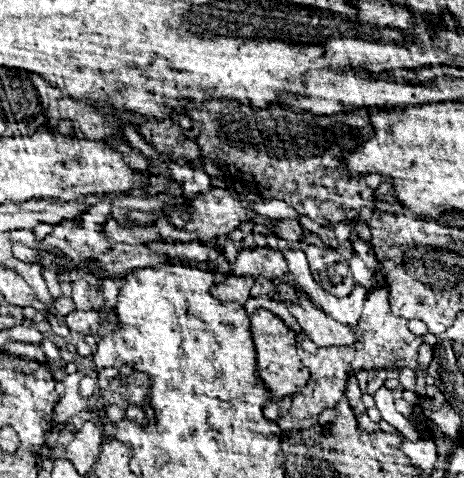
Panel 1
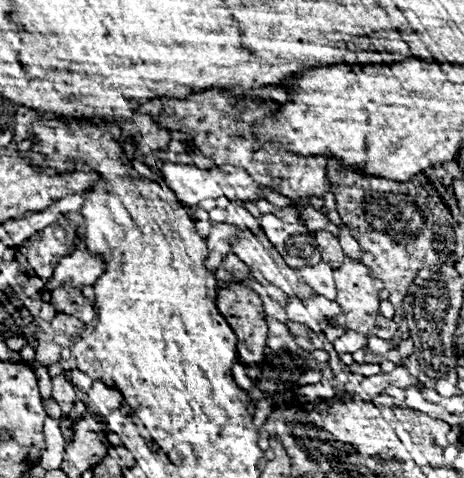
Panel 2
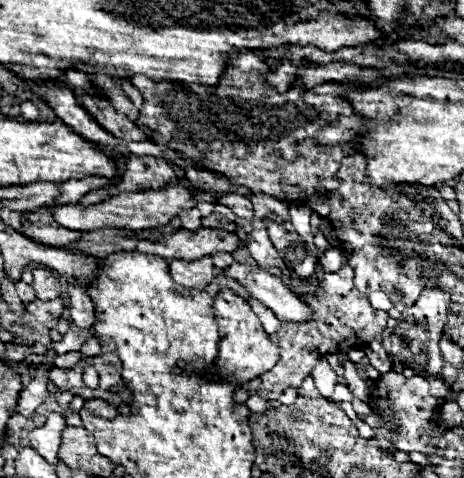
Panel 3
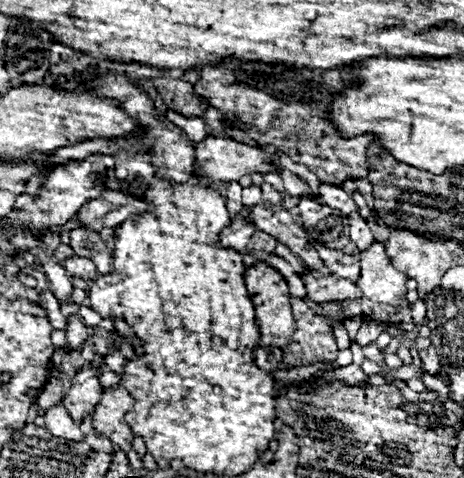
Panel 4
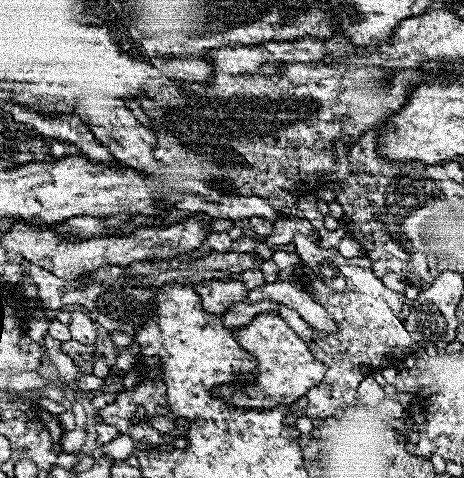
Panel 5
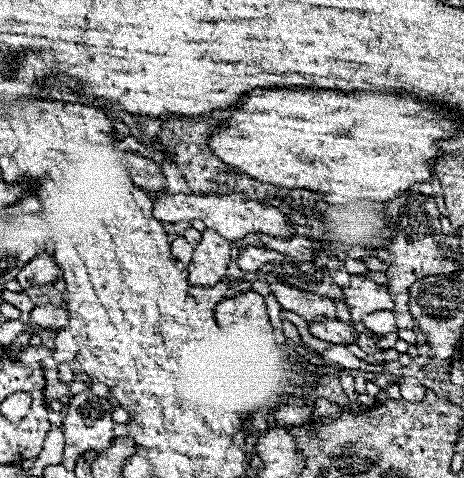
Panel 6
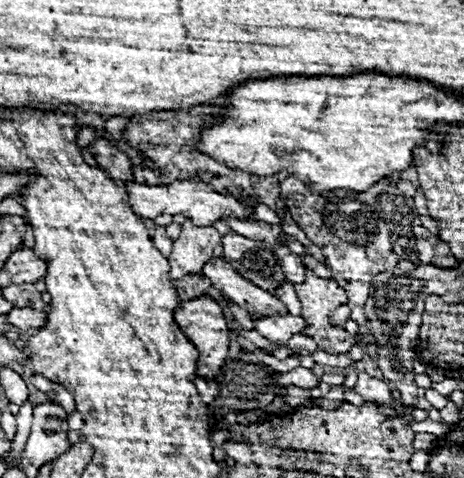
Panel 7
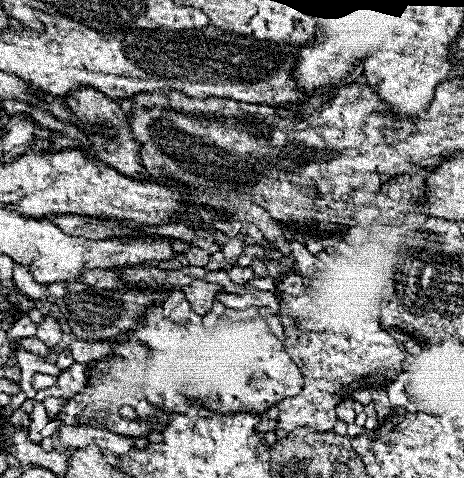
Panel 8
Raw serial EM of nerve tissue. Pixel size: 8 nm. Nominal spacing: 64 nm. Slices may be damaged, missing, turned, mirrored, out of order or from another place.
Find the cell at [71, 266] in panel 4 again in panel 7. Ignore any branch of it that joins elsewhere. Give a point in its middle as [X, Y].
[24, 318]

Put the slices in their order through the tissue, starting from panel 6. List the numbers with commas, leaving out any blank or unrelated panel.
6, 7, 2, 4, 1, 3, 5, 8

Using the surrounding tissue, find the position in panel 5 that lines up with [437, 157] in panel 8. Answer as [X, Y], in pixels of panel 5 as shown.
[408, 99]

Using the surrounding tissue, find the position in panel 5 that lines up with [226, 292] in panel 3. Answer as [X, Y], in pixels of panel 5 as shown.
[264, 317]

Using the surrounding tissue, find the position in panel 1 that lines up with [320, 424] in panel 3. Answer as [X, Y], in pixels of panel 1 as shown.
[352, 444]

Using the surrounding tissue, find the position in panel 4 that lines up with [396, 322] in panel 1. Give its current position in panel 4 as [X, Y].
[392, 275]

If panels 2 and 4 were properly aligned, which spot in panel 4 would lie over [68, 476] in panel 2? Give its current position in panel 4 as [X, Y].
[72, 419]

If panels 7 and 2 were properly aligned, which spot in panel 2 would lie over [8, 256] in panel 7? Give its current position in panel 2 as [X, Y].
[57, 262]

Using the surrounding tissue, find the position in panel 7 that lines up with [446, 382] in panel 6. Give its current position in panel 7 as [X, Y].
[405, 377]

